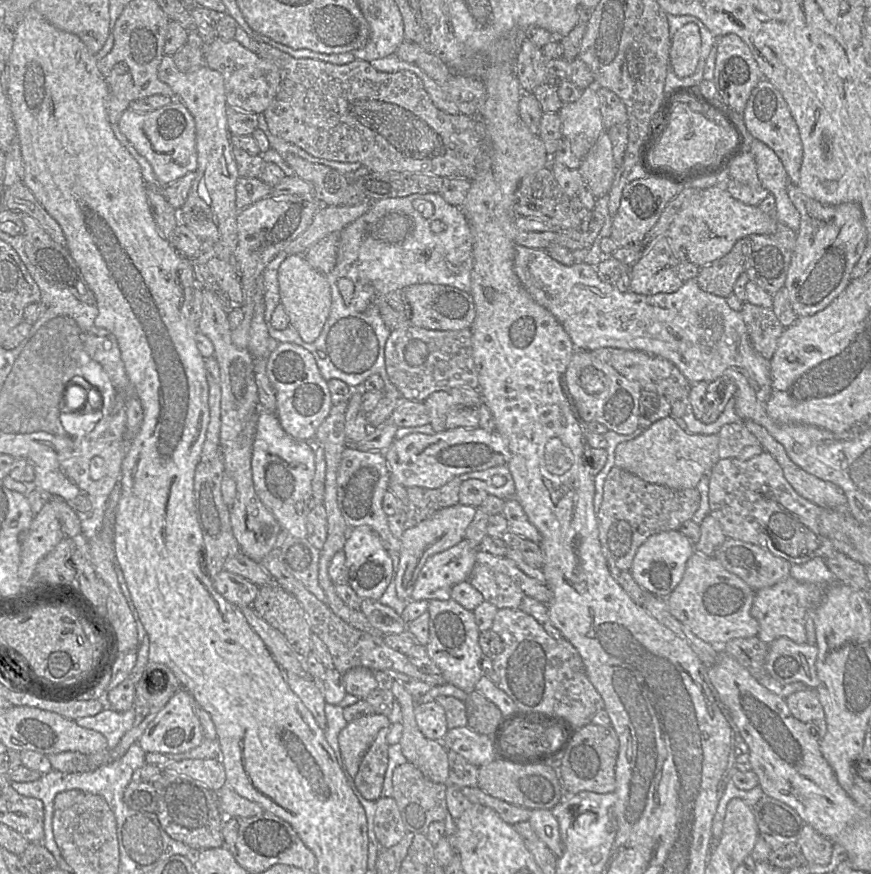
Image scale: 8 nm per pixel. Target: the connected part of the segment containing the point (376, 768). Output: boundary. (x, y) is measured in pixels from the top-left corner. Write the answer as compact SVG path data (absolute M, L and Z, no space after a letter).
M382 728L364 754L359 771L354 777L357 789L367 800L377 801L381 798L385 772L388 766L388 749L386 737L389 728Z

